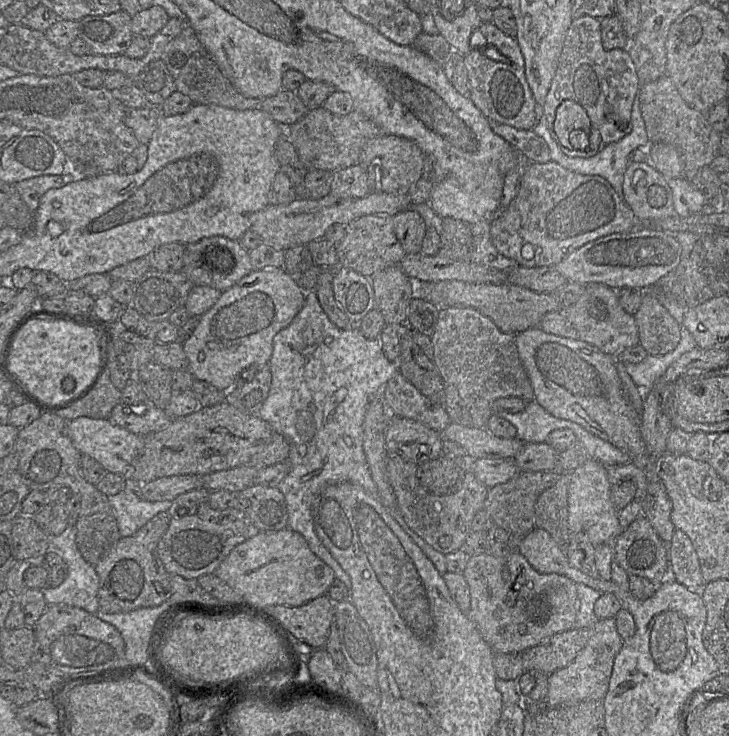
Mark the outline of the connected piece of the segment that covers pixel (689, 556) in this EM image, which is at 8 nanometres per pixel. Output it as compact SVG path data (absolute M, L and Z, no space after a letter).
M675 529L668 545L668 560L677 582L691 591L701 592L705 583L698 555L690 538L680 529Z

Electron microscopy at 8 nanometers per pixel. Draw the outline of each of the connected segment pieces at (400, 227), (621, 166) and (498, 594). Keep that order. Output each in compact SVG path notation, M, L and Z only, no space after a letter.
M407 209L395 214L392 218L396 237L406 255L420 253L427 231L427 226L420 214Z
M638 94L634 99L631 111L631 130L630 132L617 142L605 145L596 155L588 158L571 157L566 155L559 147L558 142L552 137L548 127L545 114L539 119L532 130L545 140L550 151L551 161L558 163L562 167L582 175L599 175L605 178L625 202L623 193L623 178L624 173L629 164L629 156L631 152L638 147L648 147L650 145L649 138L646 132L645 122L639 105Z
M513 552L504 557L491 553L470 556L463 575L471 596L468 616L495 653L522 652L543 643L544 639L549 639L558 632L574 628L580 606L577 583L564 575L539 573L520 552Z

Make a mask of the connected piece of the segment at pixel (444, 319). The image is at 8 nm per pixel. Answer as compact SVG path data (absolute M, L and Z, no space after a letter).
M475 308L440 309L436 330L431 337L434 364L444 382L457 388L475 428L487 427L493 415L491 405L496 399L518 397L526 402L535 399L533 387L518 353L516 336L501 331L489 317Z

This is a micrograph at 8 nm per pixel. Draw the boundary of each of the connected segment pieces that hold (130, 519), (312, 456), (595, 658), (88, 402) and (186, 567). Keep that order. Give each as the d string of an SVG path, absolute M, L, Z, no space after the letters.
M128 485L118 494L107 496L115 512L121 537L133 535L151 518L160 512L167 512L172 501L150 502L137 495L136 487Z
M308 291L301 311L290 325L274 337L268 365L272 381L268 396L257 415L272 427L275 434L282 435L289 443L289 473L277 487L285 498L287 527L302 535L313 554L329 566L335 577L350 590L349 576L316 535L312 505L324 487L342 482L360 486L366 493L378 498L378 490L363 450L363 423L370 400L380 394L386 383L399 372L397 364L385 357L380 339L365 338L357 326L340 329L334 325L323 311L315 291Z
M597 619L592 634L584 648L567 666L548 676L548 693L545 698L549 707L573 705L585 700L604 700L614 666L616 655L622 648L623 639L618 633L616 619Z
M106 369L86 395L56 414L66 421L79 417L109 419L113 408L121 403L121 397L122 391L113 385L109 371Z
M201 503L182 517L170 518L168 528L158 542L157 552L170 575L197 579L213 574L233 548L258 533L259 530L238 508L215 510L207 503Z

